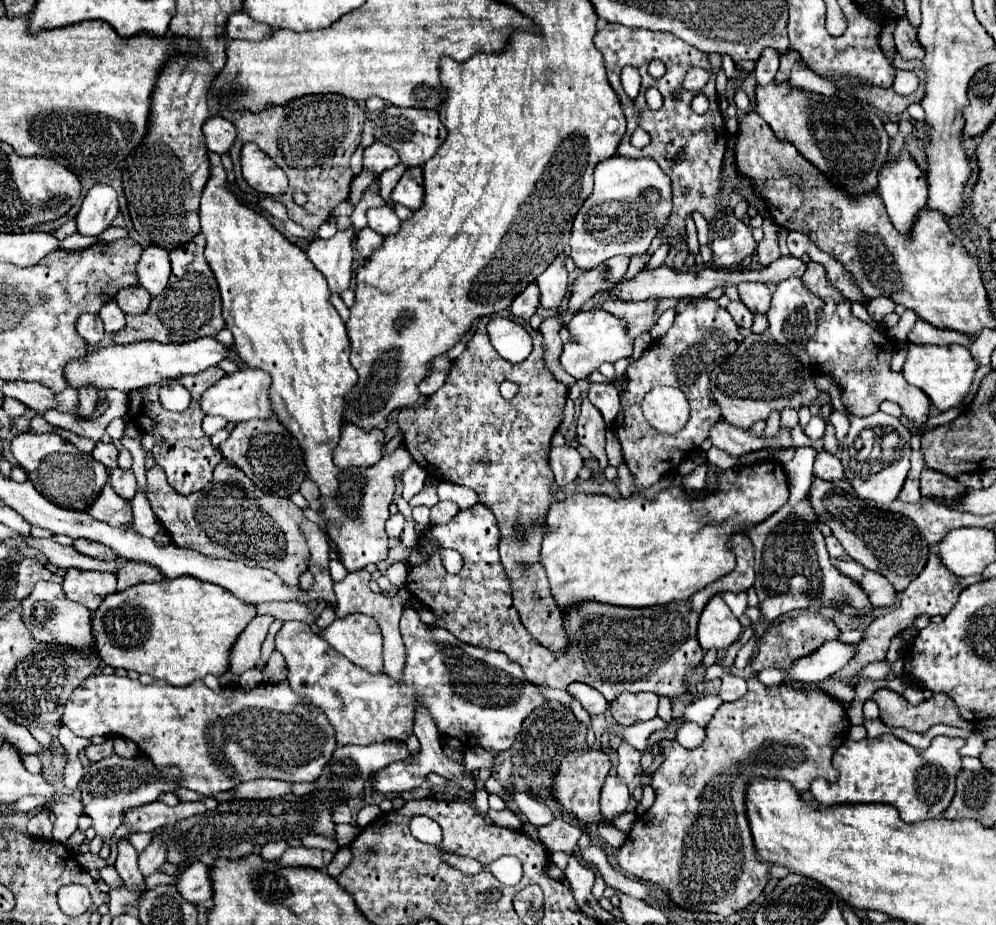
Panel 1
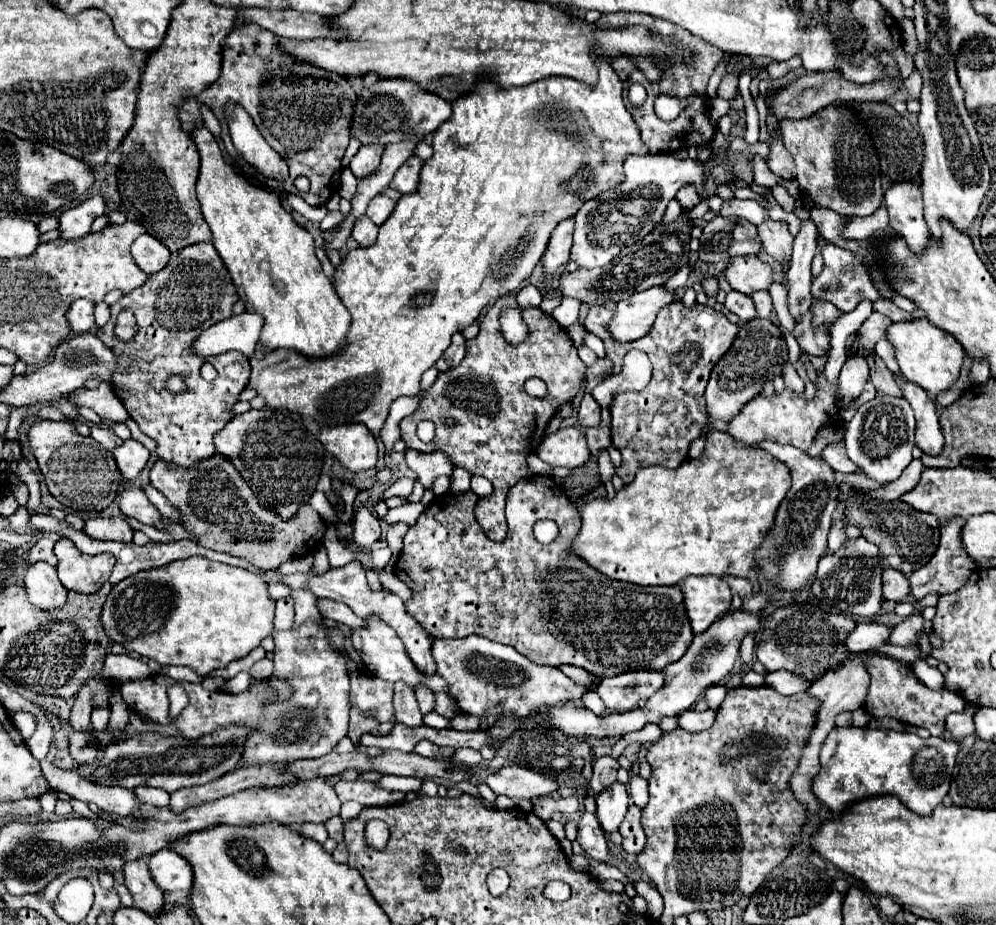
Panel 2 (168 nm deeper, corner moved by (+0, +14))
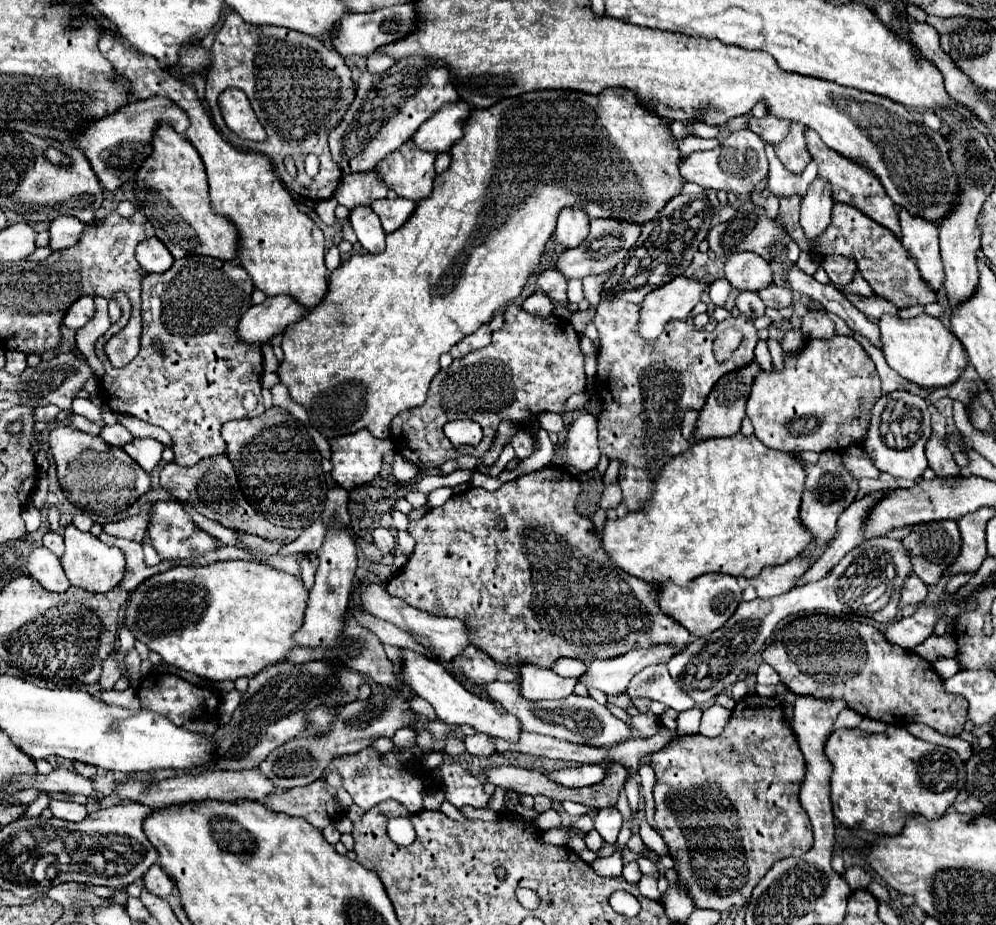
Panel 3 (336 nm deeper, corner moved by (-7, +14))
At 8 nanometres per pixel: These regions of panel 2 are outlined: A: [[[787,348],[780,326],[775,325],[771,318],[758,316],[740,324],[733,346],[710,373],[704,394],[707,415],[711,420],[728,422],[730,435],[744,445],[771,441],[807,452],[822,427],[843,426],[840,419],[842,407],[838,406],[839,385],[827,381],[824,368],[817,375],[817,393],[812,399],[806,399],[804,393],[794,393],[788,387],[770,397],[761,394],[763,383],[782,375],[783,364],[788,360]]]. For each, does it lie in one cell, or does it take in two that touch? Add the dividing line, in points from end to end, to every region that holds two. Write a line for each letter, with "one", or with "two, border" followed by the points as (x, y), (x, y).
A: two, border (760, 394), (749, 400), (730, 419), (730, 422)

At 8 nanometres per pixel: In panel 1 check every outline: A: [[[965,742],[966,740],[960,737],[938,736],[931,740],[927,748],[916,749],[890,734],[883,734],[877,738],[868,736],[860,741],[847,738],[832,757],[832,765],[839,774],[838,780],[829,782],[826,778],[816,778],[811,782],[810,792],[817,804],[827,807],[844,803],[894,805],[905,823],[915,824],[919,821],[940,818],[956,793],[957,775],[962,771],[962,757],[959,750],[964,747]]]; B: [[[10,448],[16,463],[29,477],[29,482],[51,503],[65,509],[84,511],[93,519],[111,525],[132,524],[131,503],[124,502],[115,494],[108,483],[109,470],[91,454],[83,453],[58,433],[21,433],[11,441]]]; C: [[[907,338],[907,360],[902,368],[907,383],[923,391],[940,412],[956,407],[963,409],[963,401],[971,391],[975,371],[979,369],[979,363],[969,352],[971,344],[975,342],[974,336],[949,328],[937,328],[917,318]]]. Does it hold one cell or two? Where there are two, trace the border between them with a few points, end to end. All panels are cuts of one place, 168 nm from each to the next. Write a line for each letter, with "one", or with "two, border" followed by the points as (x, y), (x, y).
A: one
B: two, border (107, 481), (96, 496), (84, 510)
C: two, border (908, 343), (940, 345), (958, 343), (968, 348)

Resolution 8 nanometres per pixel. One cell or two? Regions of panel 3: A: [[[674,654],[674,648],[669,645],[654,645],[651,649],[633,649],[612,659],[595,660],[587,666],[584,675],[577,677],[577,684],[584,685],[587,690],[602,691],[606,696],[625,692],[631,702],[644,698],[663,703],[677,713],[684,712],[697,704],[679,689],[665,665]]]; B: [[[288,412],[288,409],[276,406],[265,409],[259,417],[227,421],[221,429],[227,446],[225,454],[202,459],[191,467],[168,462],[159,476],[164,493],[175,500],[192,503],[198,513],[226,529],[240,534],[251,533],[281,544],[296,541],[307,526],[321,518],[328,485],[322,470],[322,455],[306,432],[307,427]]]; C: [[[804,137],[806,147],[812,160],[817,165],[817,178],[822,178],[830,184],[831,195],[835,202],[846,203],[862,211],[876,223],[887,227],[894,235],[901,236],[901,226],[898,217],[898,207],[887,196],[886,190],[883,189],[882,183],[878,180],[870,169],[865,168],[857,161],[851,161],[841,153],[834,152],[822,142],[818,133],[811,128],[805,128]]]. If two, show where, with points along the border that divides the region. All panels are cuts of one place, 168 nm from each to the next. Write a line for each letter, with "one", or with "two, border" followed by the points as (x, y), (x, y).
A: two, border (664, 664), (651, 663), (642, 668), (628, 682), (625, 692)
B: two, border (224, 454), (233, 466), (244, 496), (267, 520), (280, 526), (305, 527)
C: one

